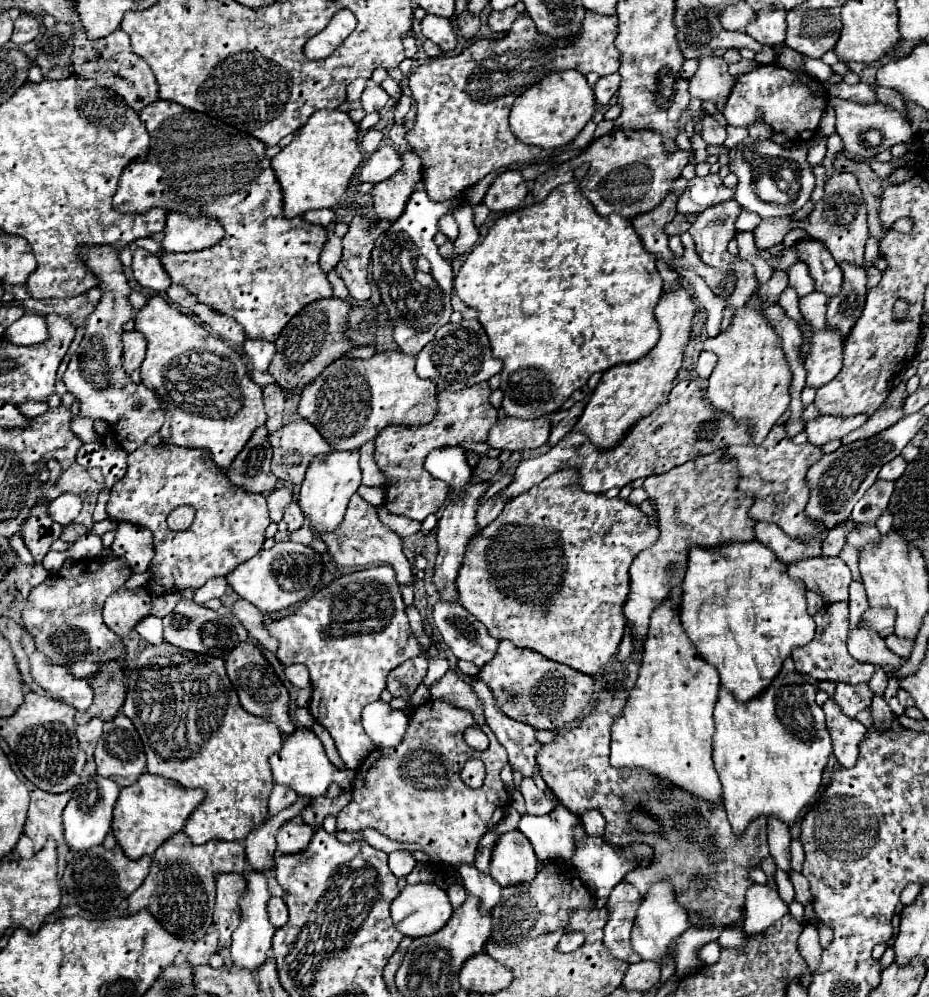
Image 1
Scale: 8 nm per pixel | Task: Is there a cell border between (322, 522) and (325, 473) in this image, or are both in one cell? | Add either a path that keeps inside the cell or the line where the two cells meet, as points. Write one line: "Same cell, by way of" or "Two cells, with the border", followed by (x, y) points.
Same cell, by way of (320, 520)

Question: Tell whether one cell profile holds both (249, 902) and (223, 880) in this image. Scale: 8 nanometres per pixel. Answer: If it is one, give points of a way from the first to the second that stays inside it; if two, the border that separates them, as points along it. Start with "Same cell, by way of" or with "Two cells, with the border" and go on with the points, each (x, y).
Two cells, with the border (229, 947), (232, 942), (233, 932), (241, 923), (238, 901), (241, 894), (245, 892), (246, 880), (244, 873)

